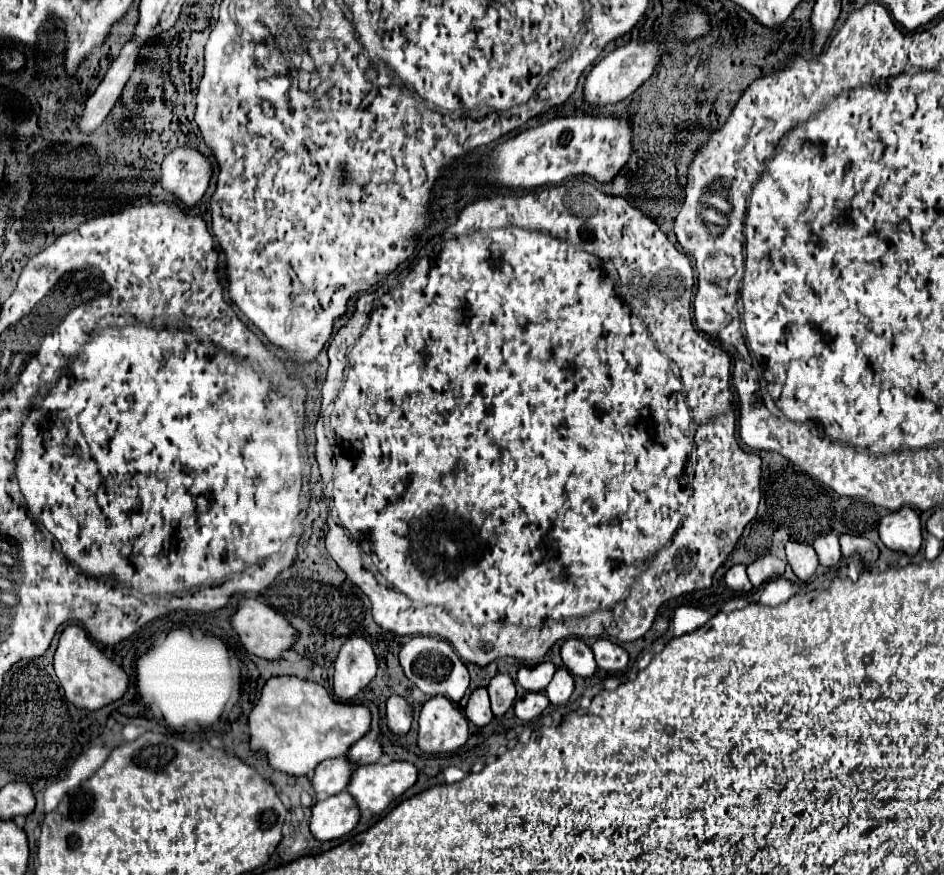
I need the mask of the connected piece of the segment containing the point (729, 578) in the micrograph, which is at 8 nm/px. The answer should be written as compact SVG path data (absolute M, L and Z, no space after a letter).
M732 565L728 571L726 571L726 585L734 591L750 591L752 589L752 583L746 575L746 565Z

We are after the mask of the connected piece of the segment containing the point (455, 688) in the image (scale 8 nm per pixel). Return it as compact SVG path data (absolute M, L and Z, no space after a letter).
M412 637L408 643L402 645L398 657L404 675L426 695L444 695L458 703L470 685L466 665L460 661L456 651L446 641L440 641L436 637Z

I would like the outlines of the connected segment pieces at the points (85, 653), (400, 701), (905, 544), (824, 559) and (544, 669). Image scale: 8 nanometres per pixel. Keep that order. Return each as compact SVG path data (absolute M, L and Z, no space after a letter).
M68 625L62 631L60 643L54 655L54 669L66 699L74 703L78 709L98 711L104 705L110 705L122 699L124 693L128 691L128 675L124 673L124 669L114 661L110 661L78 625Z
M392 695L386 701L386 719L394 735L406 735L412 723L412 707L406 703L404 697Z
M910 507L884 515L878 523L878 533L888 549L902 551L906 555L914 555L922 545L920 517Z
M834 533L820 535L814 541L814 549L818 553L818 559L820 559L820 565L822 567L834 567L842 559L840 545L838 545L838 537Z
M546 661L546 663L538 663L534 667L522 667L518 671L518 683L526 689L526 691L542 691L548 687L548 683L554 677L554 663Z

